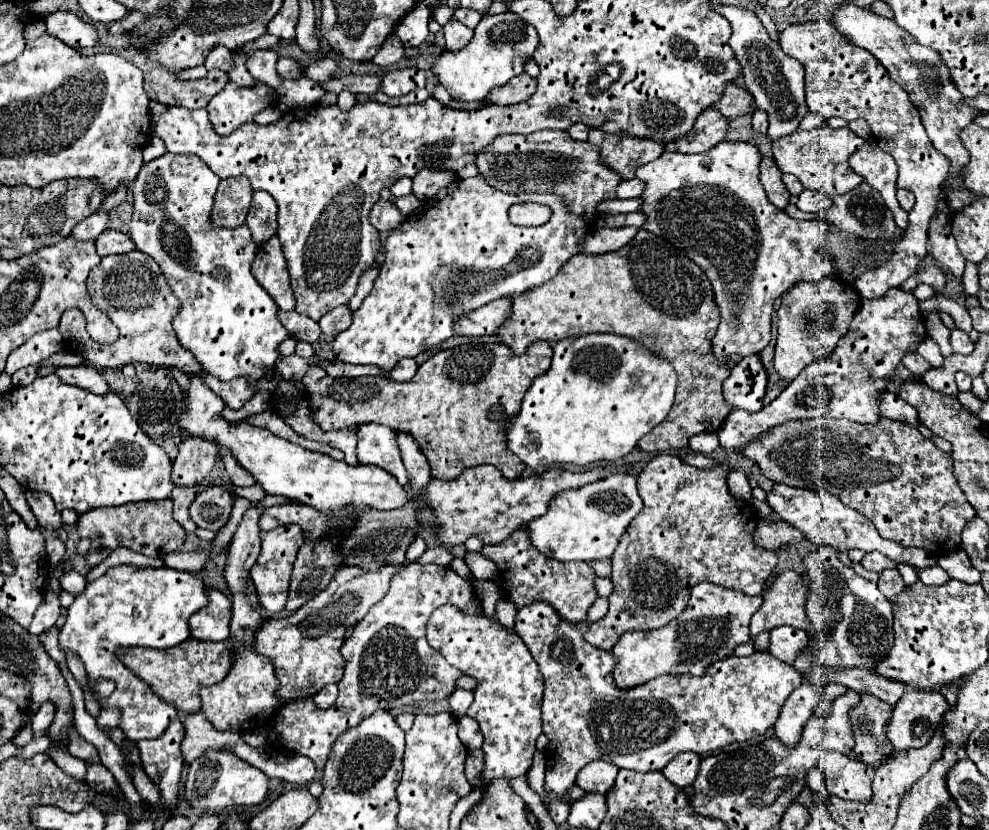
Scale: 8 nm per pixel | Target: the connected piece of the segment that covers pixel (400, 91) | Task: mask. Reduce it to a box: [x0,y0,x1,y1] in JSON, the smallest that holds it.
[381,68,425,98]

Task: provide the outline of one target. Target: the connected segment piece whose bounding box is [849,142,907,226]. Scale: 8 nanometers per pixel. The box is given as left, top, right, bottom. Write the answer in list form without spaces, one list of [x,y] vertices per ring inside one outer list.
[[[865,142],[859,150],[855,150],[855,154],[851,154],[849,166],[855,170],[855,174],[863,178],[863,182],[873,186],[885,198],[885,204],[895,214],[897,226],[907,226],[907,212],[901,210],[901,206],[897,206],[897,198],[895,198],[897,192],[895,160],[887,152],[883,152],[877,144]]]

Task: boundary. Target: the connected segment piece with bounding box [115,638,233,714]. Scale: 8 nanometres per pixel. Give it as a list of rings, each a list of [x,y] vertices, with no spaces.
[[[185,640],[173,648],[119,648],[115,656],[141,680],[145,680],[163,700],[177,704],[177,710],[183,714],[195,714],[201,710],[199,690],[203,686],[213,686],[229,674],[233,664],[233,644],[231,640],[225,642],[203,642],[203,640]]]

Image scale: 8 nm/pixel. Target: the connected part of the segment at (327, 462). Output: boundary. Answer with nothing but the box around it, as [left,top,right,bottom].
[179,376,407,512]

